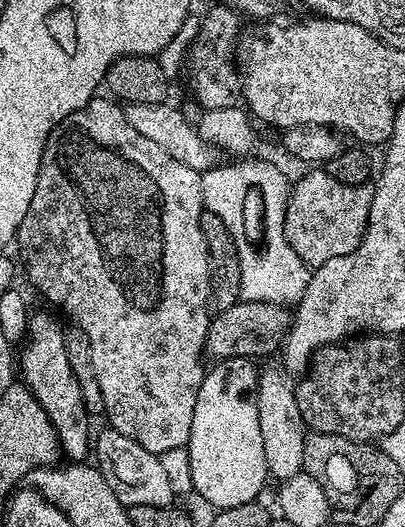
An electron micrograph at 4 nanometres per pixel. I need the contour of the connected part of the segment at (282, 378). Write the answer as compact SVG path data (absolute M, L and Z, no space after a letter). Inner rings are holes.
M263 369L258 375L256 416L260 420L260 440L264 444L266 473L271 479L285 480L303 473L304 440L308 427L300 416L300 404L296 404L294 387L291 375L285 369Z

